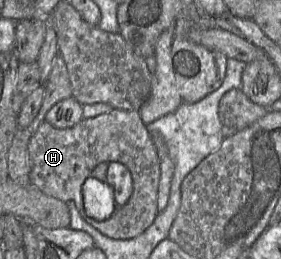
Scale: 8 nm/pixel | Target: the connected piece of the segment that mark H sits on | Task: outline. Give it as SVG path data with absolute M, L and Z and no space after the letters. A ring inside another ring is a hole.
M113 108L93 118L83 118L76 125L57 129L43 121L28 143L30 183L44 194L73 203L84 220L112 239L132 239L142 234L158 215L157 196L160 162L147 125L139 111ZM118 162L129 170L133 191L125 205L110 218L99 221L88 216L83 205L83 183L100 163Z

